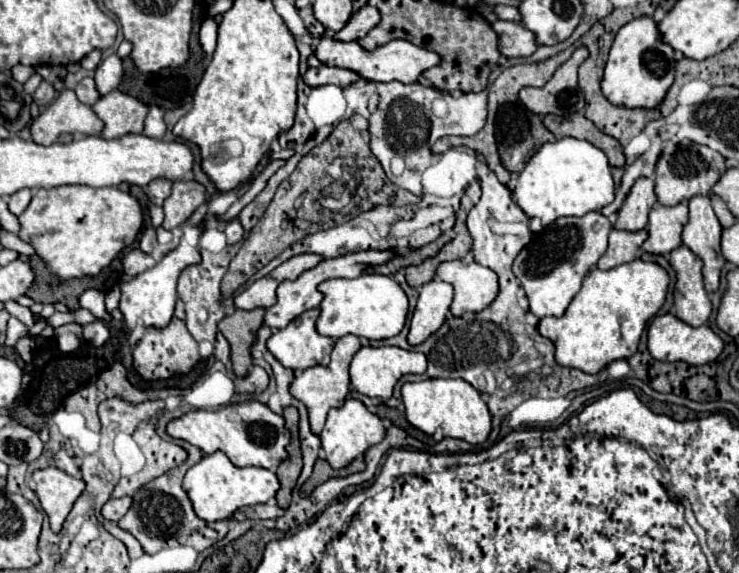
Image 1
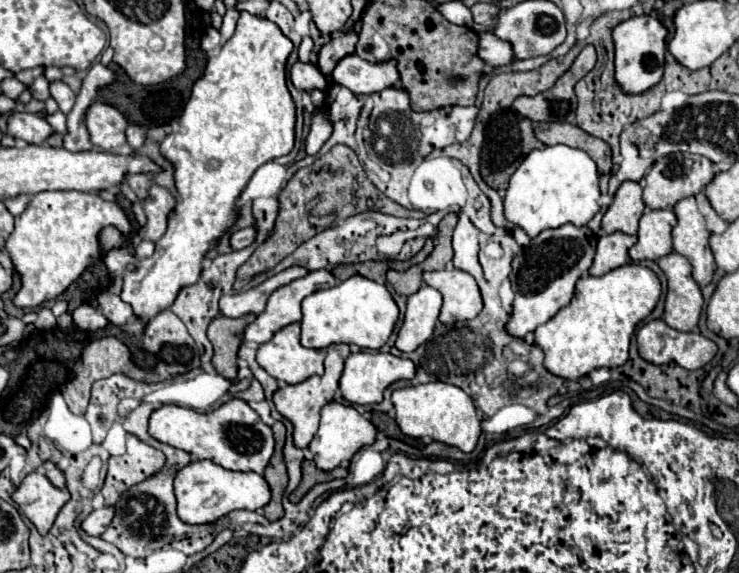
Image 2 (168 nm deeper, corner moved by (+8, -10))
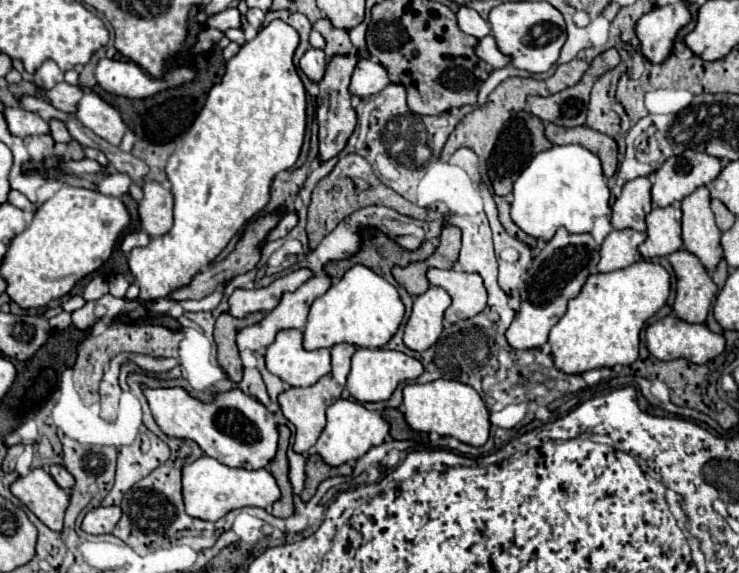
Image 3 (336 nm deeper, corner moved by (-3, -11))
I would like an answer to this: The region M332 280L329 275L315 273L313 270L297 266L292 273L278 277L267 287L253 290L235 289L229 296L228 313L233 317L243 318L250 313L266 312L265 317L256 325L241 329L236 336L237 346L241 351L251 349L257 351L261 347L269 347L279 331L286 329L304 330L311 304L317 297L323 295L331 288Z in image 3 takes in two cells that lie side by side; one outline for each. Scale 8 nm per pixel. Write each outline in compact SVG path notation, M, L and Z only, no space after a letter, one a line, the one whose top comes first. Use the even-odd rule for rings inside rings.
M297 266L292 273L278 277L267 287L256 287L253 290L235 289L228 299L228 313L233 317L243 318L250 313L271 312L279 305L285 293L295 291L314 274L309 268Z
M315 273L311 279L306 283L303 283L301 287L298 287L293 292L285 293L280 300L279 305L271 312L266 312L265 317L256 325L250 325L241 329L236 336L237 346L241 351L243 349L251 349L251 351L257 351L261 347L269 347L275 336L279 331L286 329L299 329L304 330L311 304L317 297L323 295L328 289L331 288L332 280L329 275L324 273Z

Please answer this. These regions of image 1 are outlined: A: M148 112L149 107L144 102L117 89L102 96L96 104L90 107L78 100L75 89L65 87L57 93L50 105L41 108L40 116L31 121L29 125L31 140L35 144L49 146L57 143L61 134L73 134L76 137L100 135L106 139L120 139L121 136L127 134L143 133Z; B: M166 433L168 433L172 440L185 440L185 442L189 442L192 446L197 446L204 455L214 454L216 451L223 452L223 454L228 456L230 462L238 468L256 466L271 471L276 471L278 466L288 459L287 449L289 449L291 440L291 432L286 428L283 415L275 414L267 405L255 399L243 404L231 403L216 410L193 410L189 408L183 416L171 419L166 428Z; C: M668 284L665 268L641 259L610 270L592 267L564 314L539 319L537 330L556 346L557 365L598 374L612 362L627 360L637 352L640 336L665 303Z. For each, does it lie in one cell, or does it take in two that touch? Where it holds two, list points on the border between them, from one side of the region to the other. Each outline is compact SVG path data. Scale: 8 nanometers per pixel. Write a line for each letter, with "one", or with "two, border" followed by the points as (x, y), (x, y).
A: two, border (91, 106), (95, 115), (103, 123), (100, 134)
B: one
C: one

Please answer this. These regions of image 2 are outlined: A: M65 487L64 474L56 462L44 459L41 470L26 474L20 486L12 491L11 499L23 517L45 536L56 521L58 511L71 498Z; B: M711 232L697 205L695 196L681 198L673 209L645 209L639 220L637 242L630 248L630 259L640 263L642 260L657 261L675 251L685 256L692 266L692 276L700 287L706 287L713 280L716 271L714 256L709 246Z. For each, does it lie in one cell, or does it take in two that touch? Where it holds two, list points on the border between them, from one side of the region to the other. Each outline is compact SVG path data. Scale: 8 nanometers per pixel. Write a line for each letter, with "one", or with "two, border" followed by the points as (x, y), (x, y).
A: two, border (41, 469), (57, 487), (64, 489)
B: two, border (673, 209), (676, 219), (670, 233), (673, 250)

